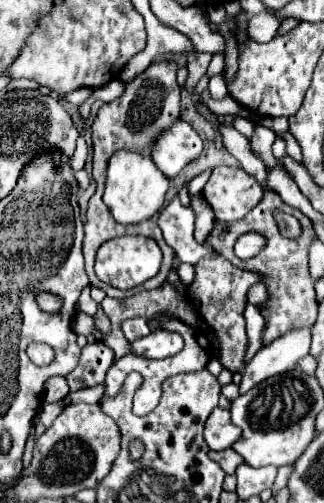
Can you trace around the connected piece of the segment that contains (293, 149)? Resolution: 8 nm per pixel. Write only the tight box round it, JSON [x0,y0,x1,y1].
[280,133,302,163]

